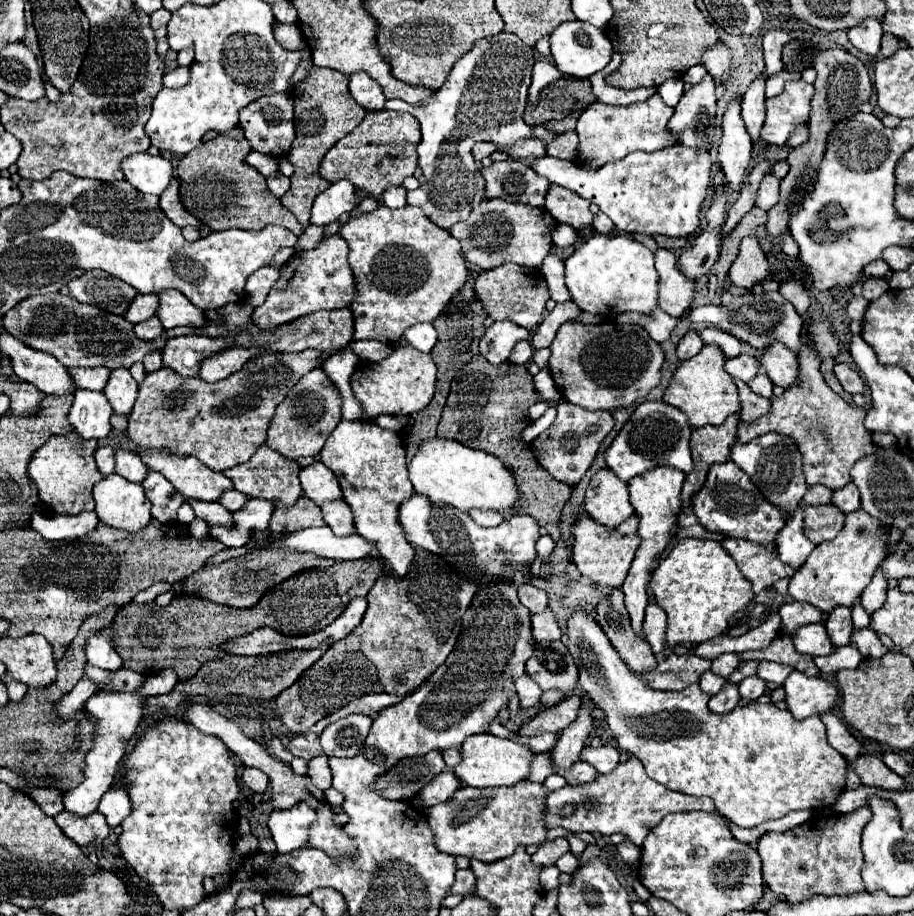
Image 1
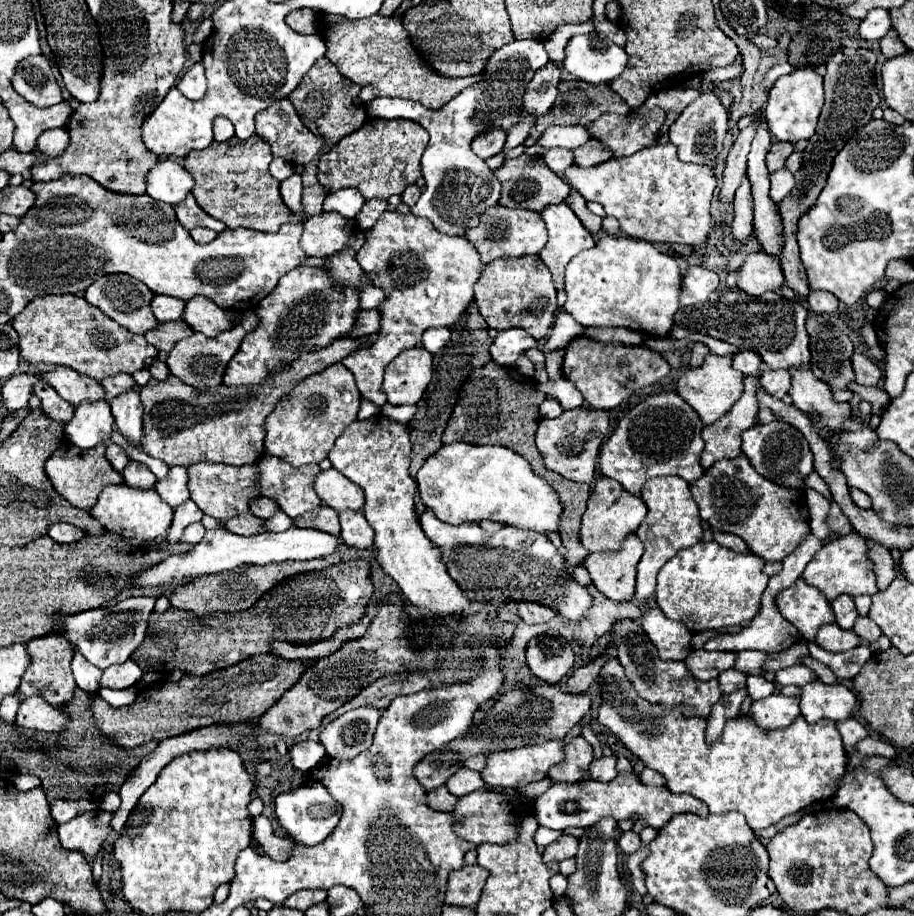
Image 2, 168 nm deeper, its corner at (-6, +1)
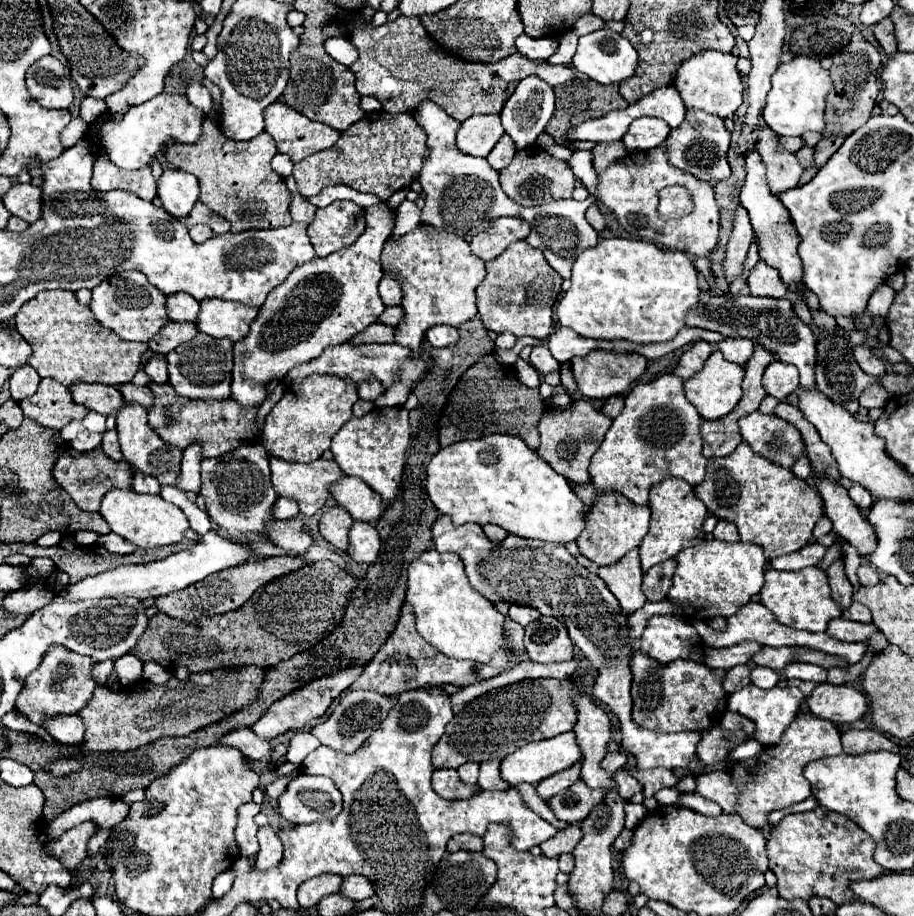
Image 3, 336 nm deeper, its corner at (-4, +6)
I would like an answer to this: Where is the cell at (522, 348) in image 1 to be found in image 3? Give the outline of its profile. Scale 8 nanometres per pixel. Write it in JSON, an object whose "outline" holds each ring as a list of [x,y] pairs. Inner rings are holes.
{"outline":[[[536,345],[536,347],[532,349],[530,365],[532,365],[532,367],[536,367],[536,369],[538,369],[538,373],[542,373],[542,375],[546,375],[546,373],[550,373],[550,371],[560,369],[560,363],[550,355],[548,347],[544,347],[544,345]]]}

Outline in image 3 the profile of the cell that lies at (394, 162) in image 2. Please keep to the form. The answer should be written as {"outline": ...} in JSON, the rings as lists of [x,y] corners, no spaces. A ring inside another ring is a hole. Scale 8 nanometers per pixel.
{"outline":[[[384,109],[366,113],[358,123],[342,131],[338,143],[330,149],[314,153],[300,163],[294,163],[294,179],[300,195],[318,195],[328,185],[350,185],[356,191],[378,195],[386,201],[392,193],[408,187],[420,173],[426,153],[424,129],[412,113],[388,113]]]}

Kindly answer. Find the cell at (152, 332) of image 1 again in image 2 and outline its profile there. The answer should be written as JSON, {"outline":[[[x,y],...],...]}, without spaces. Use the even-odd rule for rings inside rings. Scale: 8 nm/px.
{"outline":[[[184,320],[176,322],[160,322],[154,330],[146,334],[146,340],[158,350],[158,352],[170,352],[176,342],[188,338],[192,334],[190,326]]]}

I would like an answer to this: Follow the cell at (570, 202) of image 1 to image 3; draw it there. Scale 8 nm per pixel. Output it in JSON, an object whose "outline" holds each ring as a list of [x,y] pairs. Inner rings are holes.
{"outline":[[[590,207],[590,209],[586,211],[586,219],[588,219],[588,223],[590,223],[596,231],[602,231],[602,229],[606,227],[606,221],[604,221],[602,213],[598,211],[598,207]]]}

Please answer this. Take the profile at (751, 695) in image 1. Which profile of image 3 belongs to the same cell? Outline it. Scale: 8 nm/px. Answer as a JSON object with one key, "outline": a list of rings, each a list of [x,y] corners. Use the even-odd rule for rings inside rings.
{"outline":[[[754,667],[750,673],[750,679],[752,679],[752,685],[756,685],[760,689],[772,689],[780,677],[770,667]]]}

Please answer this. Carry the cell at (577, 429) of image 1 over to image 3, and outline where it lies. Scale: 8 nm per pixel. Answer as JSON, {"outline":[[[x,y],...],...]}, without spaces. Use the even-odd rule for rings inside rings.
{"outline":[[[574,399],[566,407],[548,407],[538,423],[540,431],[540,449],[538,455],[560,475],[572,479],[572,483],[590,483],[588,465],[596,449],[600,447],[612,419],[606,417],[602,411],[594,409],[590,401]]]}

